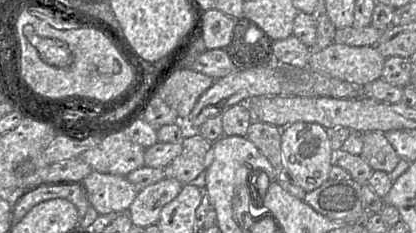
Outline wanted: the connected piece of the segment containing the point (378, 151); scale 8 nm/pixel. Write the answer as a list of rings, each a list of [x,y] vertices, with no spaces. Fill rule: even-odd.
[[[364,132],[361,157],[374,171],[392,172],[400,161],[398,153],[388,141],[386,132]]]

